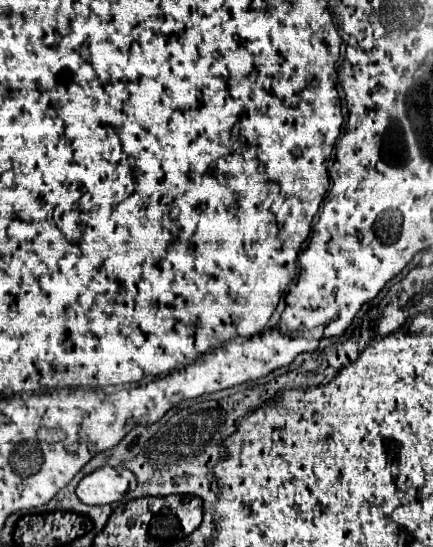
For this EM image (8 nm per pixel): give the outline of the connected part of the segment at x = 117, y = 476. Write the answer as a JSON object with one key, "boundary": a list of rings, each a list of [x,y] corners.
{"boundary":[[[104,466],[84,476],[76,488],[76,496],[84,504],[112,504],[118,502],[128,490],[136,488],[136,476],[128,468]]]}

